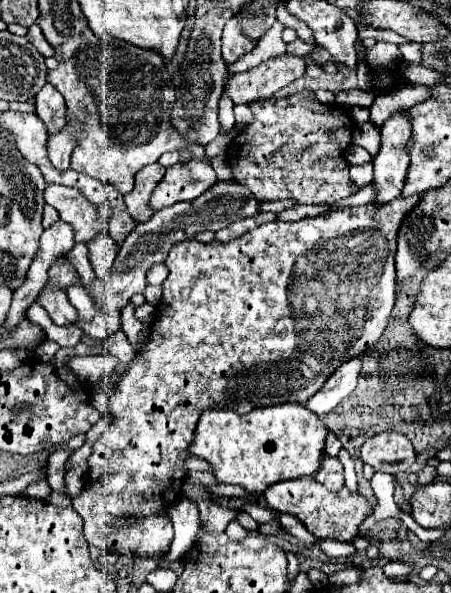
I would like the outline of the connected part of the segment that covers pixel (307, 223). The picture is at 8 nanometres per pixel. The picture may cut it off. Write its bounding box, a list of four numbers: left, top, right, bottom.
[72,194,420,558]

